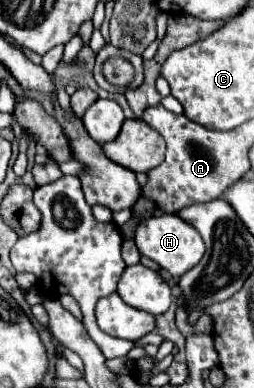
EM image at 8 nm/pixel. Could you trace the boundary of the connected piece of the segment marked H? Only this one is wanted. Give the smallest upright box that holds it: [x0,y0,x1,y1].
[134,215,204,279]

